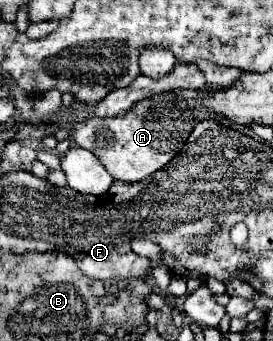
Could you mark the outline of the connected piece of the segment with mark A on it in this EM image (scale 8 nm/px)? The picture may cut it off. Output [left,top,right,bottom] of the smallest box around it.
[74,94,194,182]

